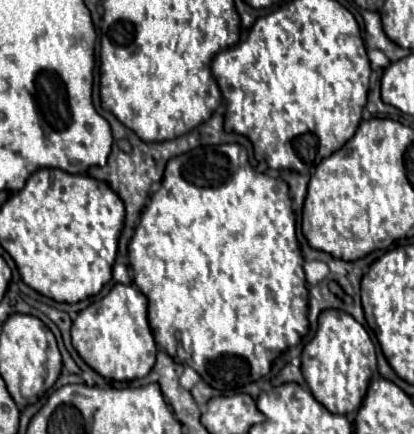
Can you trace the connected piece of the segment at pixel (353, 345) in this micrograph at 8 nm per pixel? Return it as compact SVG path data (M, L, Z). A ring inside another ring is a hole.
M326 309L318 317L318 331L302 351L302 373L316 397L330 413L350 415L360 407L368 381L376 371L374 343L366 329L348 313Z

